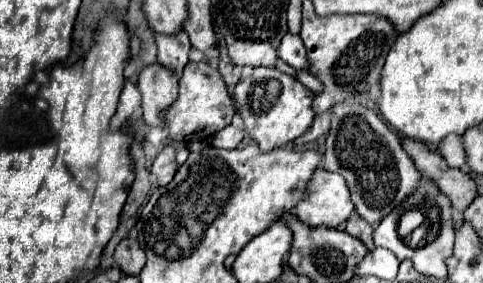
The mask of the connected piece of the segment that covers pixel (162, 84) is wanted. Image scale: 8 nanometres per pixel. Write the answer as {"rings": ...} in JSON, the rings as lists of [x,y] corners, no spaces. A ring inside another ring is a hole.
{"rings":[[[161,64],[145,66],[139,74],[137,88],[141,92],[143,118],[147,126],[165,126],[163,112],[177,100],[177,78]]]}

